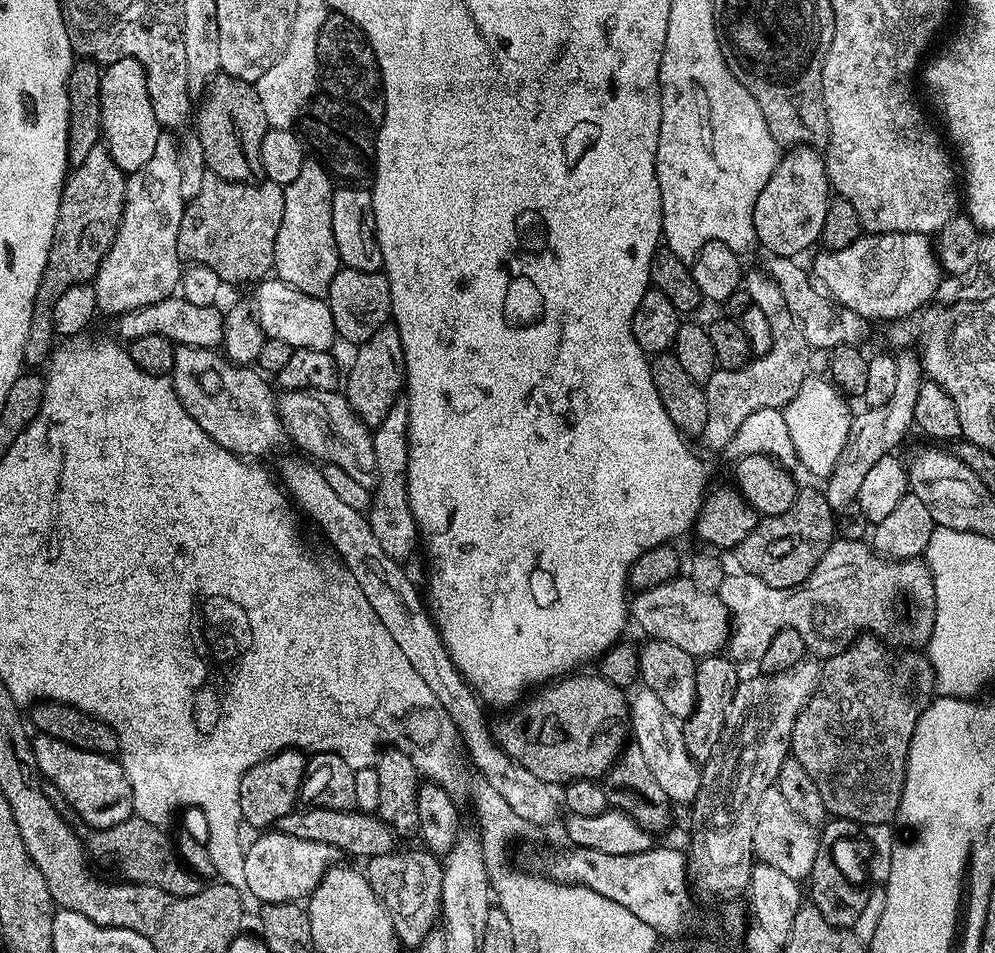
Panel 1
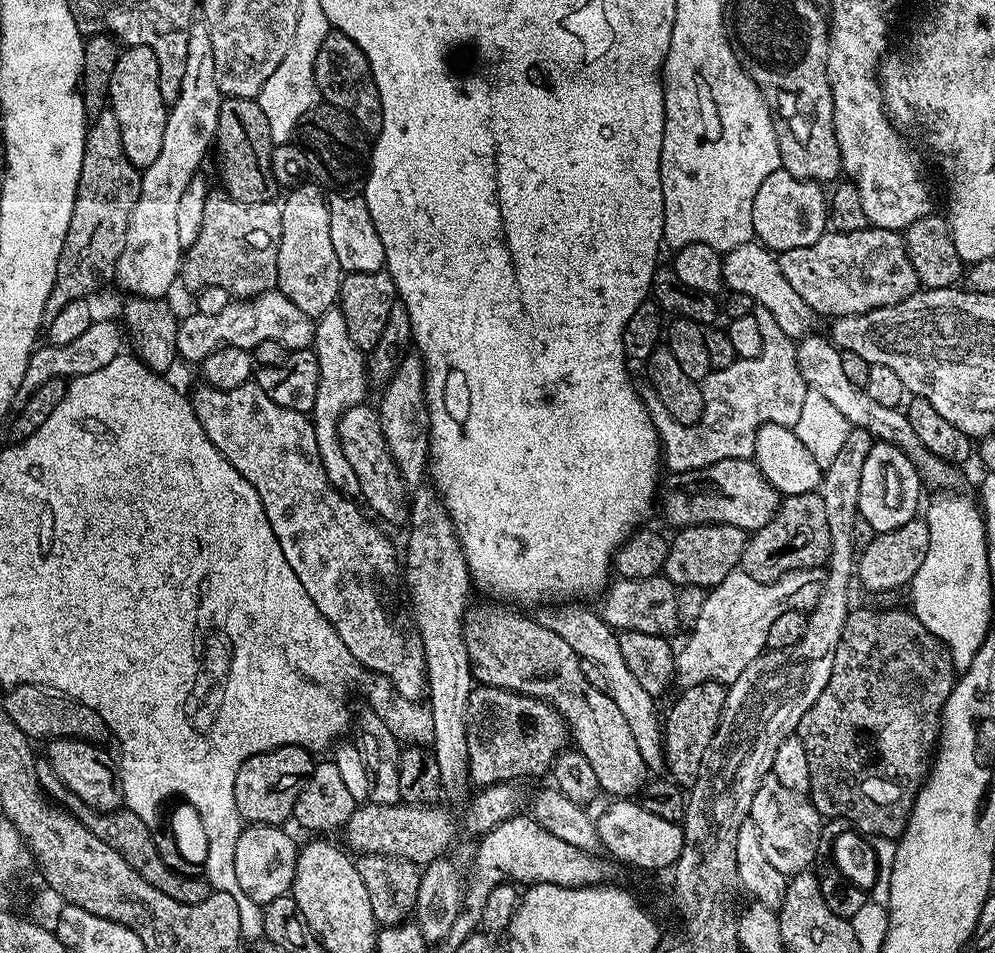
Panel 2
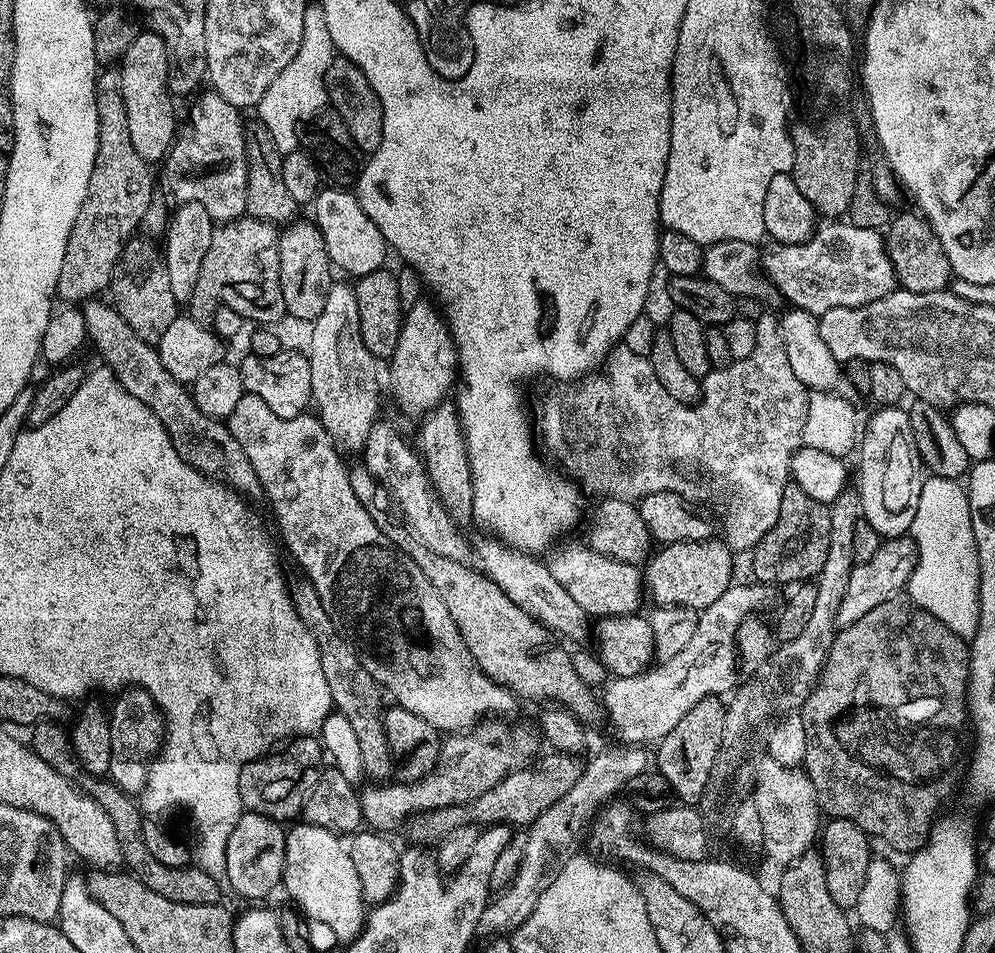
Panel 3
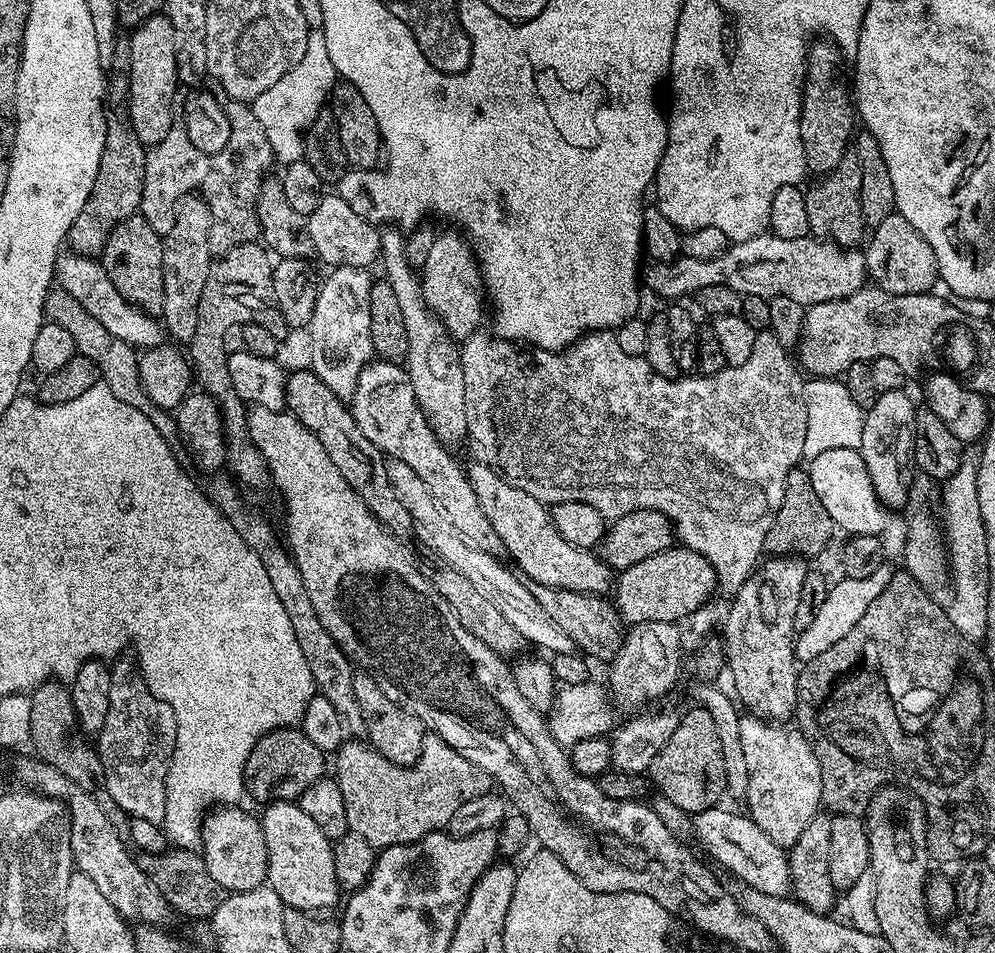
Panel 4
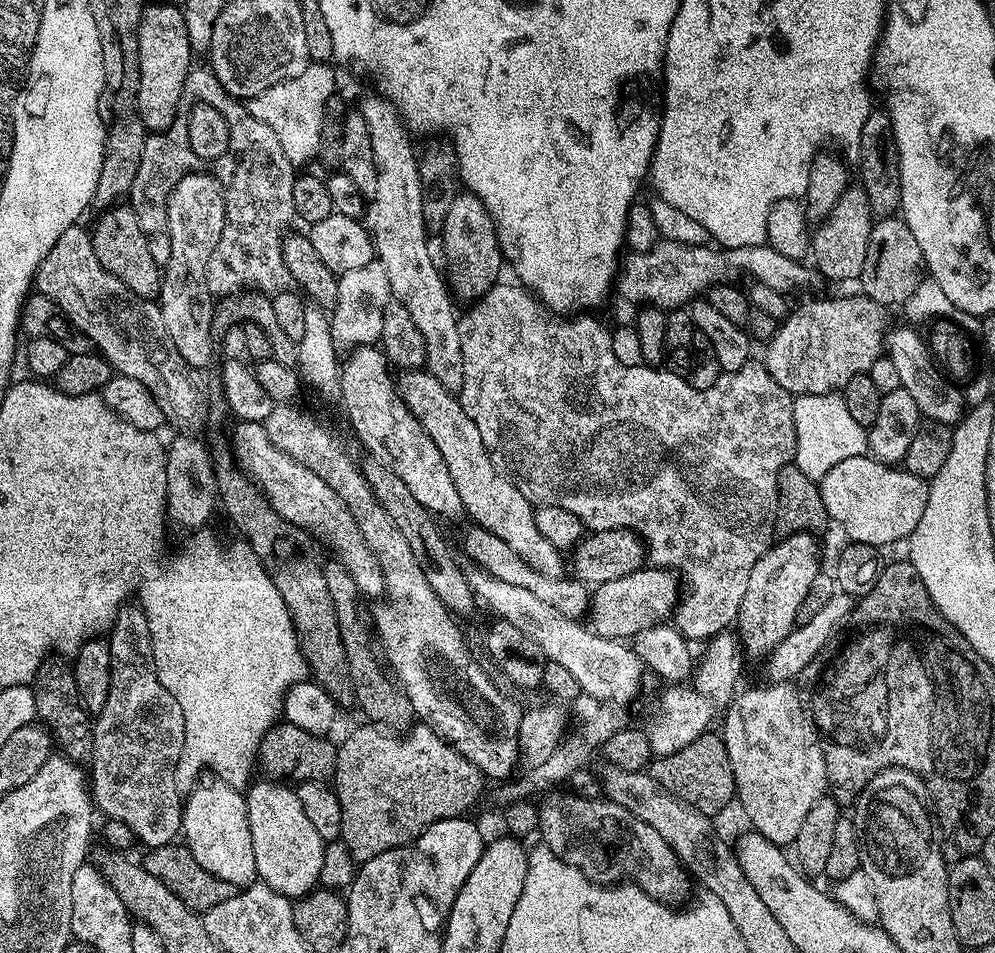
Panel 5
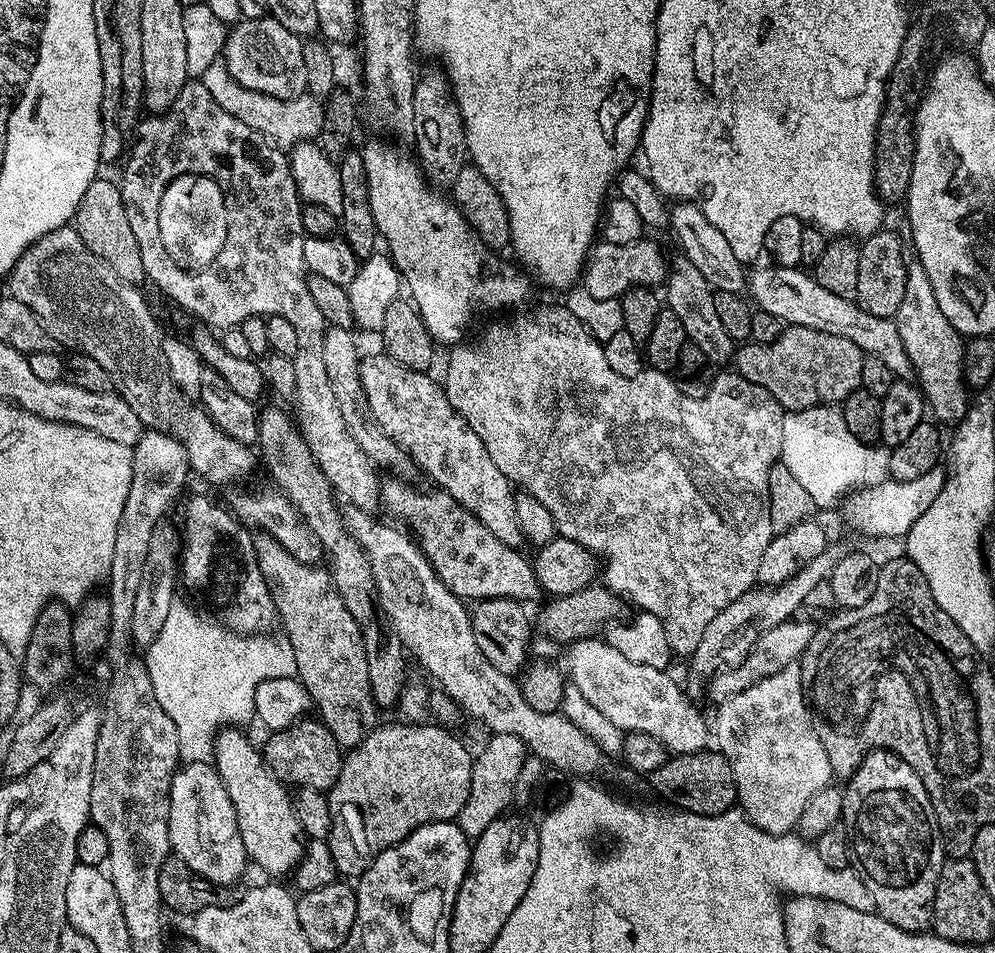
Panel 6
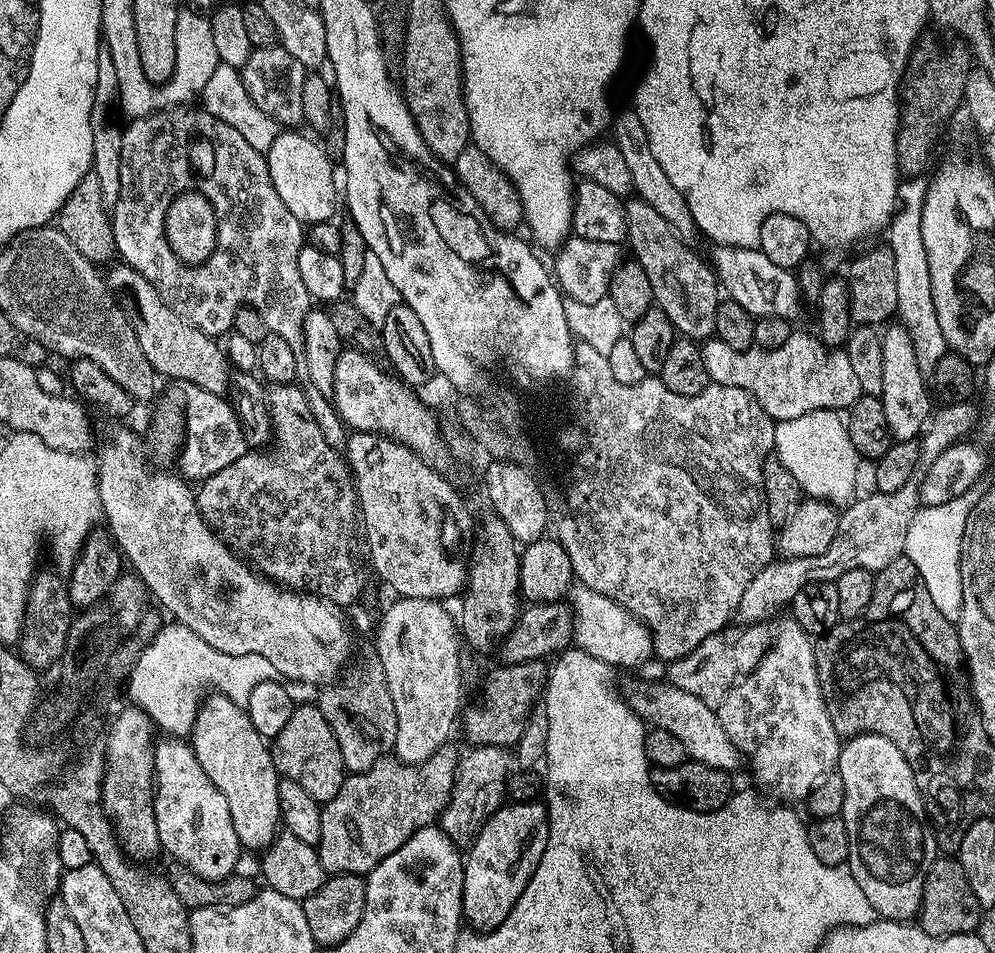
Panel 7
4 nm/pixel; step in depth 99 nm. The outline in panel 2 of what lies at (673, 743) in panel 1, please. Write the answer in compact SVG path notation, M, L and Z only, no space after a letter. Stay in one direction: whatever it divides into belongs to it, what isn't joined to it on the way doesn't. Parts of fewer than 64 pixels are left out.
M560 602L555 606L544 606L538 613L538 619L542 626L554 630L558 638L564 639L570 645L570 650L574 650L574 654L580 656L581 661L594 663L603 669L609 683L608 697L612 699L614 706L618 706L618 710L622 710L626 722L630 722L630 731L634 733L634 743L638 745L642 758L650 766L663 765L664 733L661 731L661 713L656 713L657 701L642 687L642 682L634 678L630 666L626 666L626 658L622 658L617 629L610 627L600 616L599 611L592 609L591 612L590 609L583 608L584 606L580 602Z

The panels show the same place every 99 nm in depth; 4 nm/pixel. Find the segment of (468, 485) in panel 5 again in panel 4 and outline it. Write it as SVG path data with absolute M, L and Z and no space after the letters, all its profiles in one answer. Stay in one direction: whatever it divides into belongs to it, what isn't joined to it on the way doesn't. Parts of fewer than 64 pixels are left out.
M479 463L467 465L470 486L474 494L478 494L478 502L482 510L486 510L490 526L494 526L494 532L502 538L507 555L512 555L511 563L528 580L551 588L585 592L590 596L613 591L613 569L595 551L570 546L570 542L566 542L566 538L562 538L562 534L558 534L558 530L552 525L549 509L541 500L535 500L530 494L526 494L526 490L518 490L508 483L491 464Z

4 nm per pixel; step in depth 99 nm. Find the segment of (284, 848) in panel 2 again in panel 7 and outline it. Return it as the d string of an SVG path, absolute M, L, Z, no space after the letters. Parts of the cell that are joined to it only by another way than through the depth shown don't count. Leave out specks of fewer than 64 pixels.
M164 738L155 745L154 754L154 818L158 824L158 838L161 849L172 855L173 861L186 865L202 878L207 880L225 880L237 871L236 863L240 860L242 849L238 842L238 834L234 834L234 822L230 822L230 806L226 806L226 798L222 798L222 790L206 778L206 770L198 766L198 758L194 754L191 743L184 744L180 738Z

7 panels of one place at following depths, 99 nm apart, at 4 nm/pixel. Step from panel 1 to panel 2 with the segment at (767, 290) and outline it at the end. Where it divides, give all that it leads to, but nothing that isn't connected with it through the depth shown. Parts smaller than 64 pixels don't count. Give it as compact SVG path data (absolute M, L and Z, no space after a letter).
M762 307L755 309L754 315L758 322L758 330L762 330L762 350L758 358L737 358L733 364L712 371L702 381L704 390L704 413L696 424L680 424L670 418L666 406L662 406L659 398L652 394L647 397L648 413L660 435L662 464L669 473L693 472L699 468L710 466L714 462L722 462L722 458L749 459L756 450L756 432L763 424L787 424L794 426L802 415L802 402L806 402L806 394L810 391L803 380L802 371L798 366L796 353L797 341L778 326L777 319L770 310Z

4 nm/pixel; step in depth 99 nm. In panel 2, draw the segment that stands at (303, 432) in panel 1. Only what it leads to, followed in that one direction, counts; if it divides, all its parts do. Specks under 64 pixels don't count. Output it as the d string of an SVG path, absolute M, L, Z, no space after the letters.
M365 402L344 411L340 417L340 441L350 466L354 466L354 474L358 474L363 503L369 509L372 507L381 516L381 521L389 520L390 523L396 524L399 520L407 521L410 516L406 507L406 485L386 446L379 411L373 405L371 408L370 404Z

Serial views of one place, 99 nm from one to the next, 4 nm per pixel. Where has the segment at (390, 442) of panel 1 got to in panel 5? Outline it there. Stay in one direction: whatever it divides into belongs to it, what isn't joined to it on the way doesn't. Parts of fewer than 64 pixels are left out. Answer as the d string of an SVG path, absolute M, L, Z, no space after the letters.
M458 192L450 204L446 220L441 224L442 252L452 274L450 286L453 295L459 300L474 302L489 291L501 276L504 259L497 240L496 224L482 202L472 192Z

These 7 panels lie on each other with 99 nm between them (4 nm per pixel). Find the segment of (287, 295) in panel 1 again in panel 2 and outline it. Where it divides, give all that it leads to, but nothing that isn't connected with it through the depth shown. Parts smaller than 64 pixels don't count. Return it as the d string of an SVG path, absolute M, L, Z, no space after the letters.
M278 290L258 293L251 299L233 299L218 314L202 314L193 311L179 321L176 326L177 353L179 359L203 362L208 355L214 354L224 345L253 350L260 342L273 340L280 342L287 350L309 347L316 335L313 317L307 316L290 298Z

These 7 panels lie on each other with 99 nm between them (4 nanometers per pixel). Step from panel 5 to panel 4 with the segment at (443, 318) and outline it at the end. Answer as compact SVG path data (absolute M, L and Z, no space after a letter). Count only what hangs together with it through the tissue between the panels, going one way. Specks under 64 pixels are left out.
M384 230L380 232L380 255L379 259L384 260L384 272L388 285L393 287L394 295L398 297L400 309L402 309L402 319L406 322L406 342L408 343L408 359L406 361L406 371L410 378L410 386L414 386L414 398L418 402L420 409L424 411L424 416L428 420L428 425L434 430L434 434L445 446L453 446L460 439L468 436L466 426L466 386L462 378L462 366L460 365L460 349L454 343L454 339L447 330L442 320L426 304L423 297L423 286L421 277L417 269L410 266L410 262L405 257L404 246L406 240L399 231Z

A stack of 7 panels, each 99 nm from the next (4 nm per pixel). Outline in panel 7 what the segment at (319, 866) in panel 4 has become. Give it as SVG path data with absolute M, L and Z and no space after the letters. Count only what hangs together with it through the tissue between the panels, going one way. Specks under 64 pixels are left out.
M208 694L201 699L197 707L190 743L198 758L198 766L206 770L206 778L210 778L210 782L214 782L218 790L222 790L222 798L226 798L226 806L230 806L230 822L234 822L234 834L238 834L241 849L267 848L276 839L282 824L278 806L278 786L282 777L272 761L269 741L262 734L258 734L258 730L254 730L254 722L250 722L247 711L241 705L225 696Z

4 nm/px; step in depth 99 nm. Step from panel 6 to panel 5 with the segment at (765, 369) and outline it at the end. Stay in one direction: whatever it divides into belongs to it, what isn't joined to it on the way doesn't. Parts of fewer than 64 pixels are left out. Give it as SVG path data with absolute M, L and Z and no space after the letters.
M840 296L837 300L810 300L791 309L783 317L771 340L767 341L768 353L762 357L762 363L768 373L793 397L806 394L839 393L850 378L868 373L875 360L881 359L884 352L884 334L890 327L885 305L874 302L869 296Z

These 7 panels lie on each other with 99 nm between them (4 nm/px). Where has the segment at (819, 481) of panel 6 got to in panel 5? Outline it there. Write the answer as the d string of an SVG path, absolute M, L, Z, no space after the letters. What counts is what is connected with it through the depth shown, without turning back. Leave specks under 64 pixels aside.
M835 392L806 394L795 397L792 405L796 431L794 463L811 480L819 482L827 472L834 470L834 466L838 466L838 462L846 462L846 458L862 456L868 452L867 431L858 426L857 420L850 415L843 395Z

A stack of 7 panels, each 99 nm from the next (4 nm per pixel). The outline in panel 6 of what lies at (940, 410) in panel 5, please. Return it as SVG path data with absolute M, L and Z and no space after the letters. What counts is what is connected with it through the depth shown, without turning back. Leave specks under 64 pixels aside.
M767 267L756 268L753 272L751 269L746 276L747 295L759 311L774 314L774 318L783 320L788 326L796 324L809 327L810 330L822 330L822 334L838 334L838 338L850 338L854 346L858 346L866 354L878 357L882 363L890 366L893 377L904 378L907 377L904 375L913 371L911 360L906 354L906 346L898 334L895 319L875 316L862 310L855 300L838 298L838 294L830 294L826 286L818 283L815 275L799 267Z

